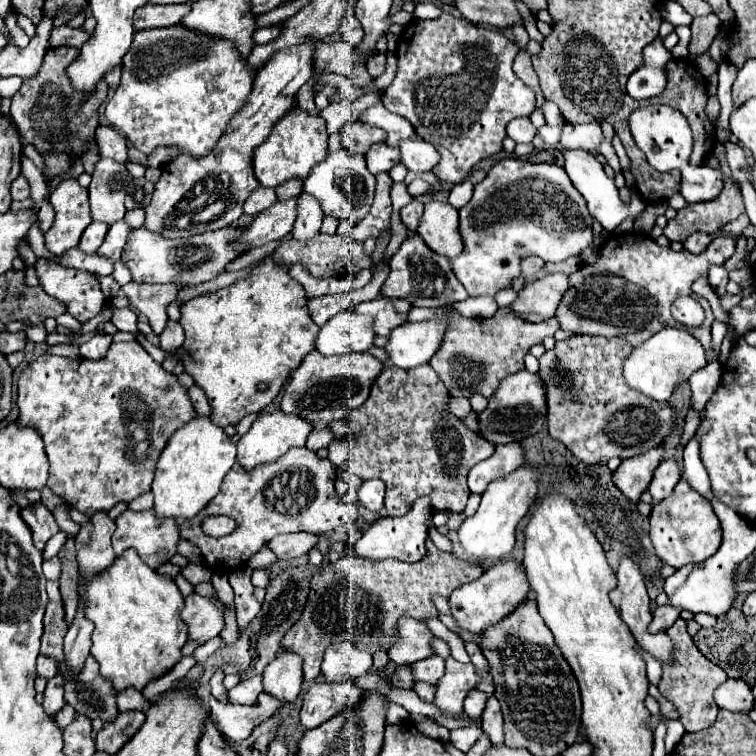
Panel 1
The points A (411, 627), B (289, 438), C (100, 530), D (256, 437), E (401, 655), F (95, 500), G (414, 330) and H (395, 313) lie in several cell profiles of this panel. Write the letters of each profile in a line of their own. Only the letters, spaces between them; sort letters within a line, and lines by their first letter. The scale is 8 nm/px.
A E
B D
C
F
G
H

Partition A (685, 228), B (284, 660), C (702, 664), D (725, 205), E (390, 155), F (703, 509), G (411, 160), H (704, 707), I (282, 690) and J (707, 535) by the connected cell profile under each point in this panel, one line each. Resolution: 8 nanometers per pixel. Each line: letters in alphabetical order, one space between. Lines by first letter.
A D
B I
C H
E
F J
G

